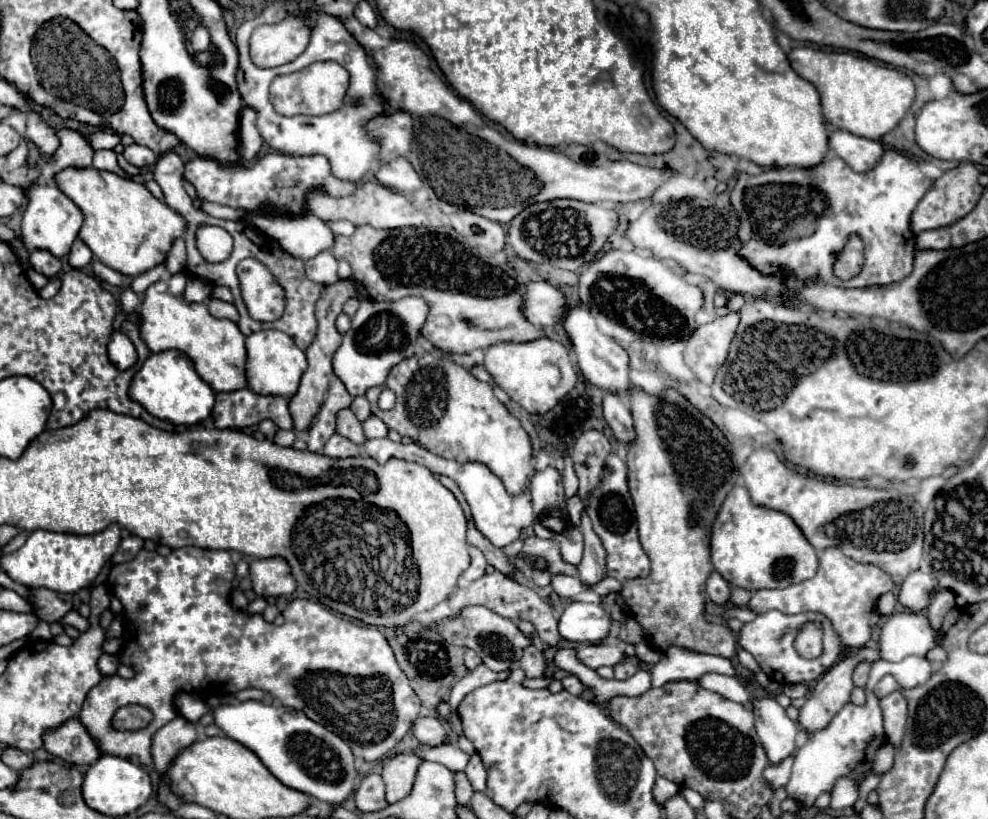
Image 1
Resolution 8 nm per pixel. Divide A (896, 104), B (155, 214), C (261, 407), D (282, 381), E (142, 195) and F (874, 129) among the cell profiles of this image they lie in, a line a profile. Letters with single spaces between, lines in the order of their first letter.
A F
B E
C
D

